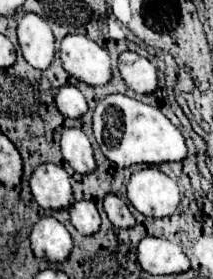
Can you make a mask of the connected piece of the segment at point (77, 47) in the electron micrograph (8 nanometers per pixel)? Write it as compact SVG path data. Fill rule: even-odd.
M67 35L61 43L63 67L77 81L87 85L107 85L111 81L111 57L105 47L85 35Z

